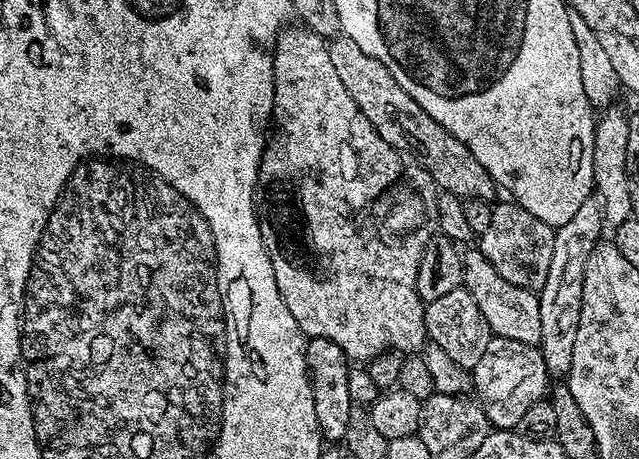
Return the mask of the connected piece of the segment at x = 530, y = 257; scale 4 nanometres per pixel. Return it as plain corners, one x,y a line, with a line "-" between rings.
500,200
492,208
493,220
484,233
478,234
477,248
485,255
485,259
489,259
489,263
493,263
493,271
497,271
505,283
513,283
513,287
525,287
532,291
541,290
545,287
545,279
549,279
555,229
549,223
541,223
537,215
529,215
529,211
525,211
525,207
514,200
506,200

